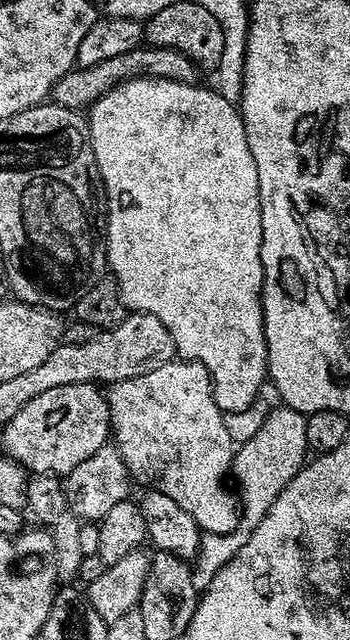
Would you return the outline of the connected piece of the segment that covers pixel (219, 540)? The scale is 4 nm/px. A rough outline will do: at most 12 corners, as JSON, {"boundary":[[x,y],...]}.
{"boundary":[[273,407],[231,464],[238,526],[203,533],[193,586],[205,591],[305,465],[306,416]]}

